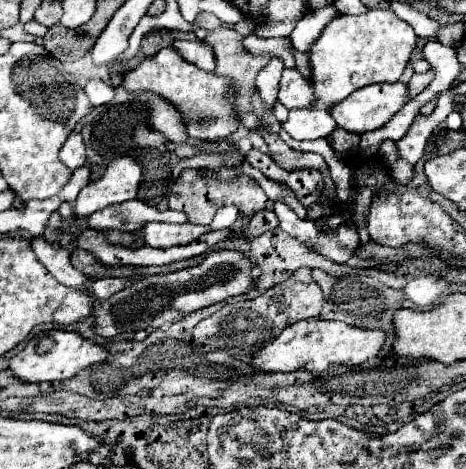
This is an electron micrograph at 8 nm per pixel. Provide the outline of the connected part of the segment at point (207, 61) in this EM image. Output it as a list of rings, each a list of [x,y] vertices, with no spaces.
[[[195,39],[195,41],[173,41],[173,47],[189,63],[193,63],[205,71],[215,69],[215,53],[207,41],[199,41],[199,39]]]

